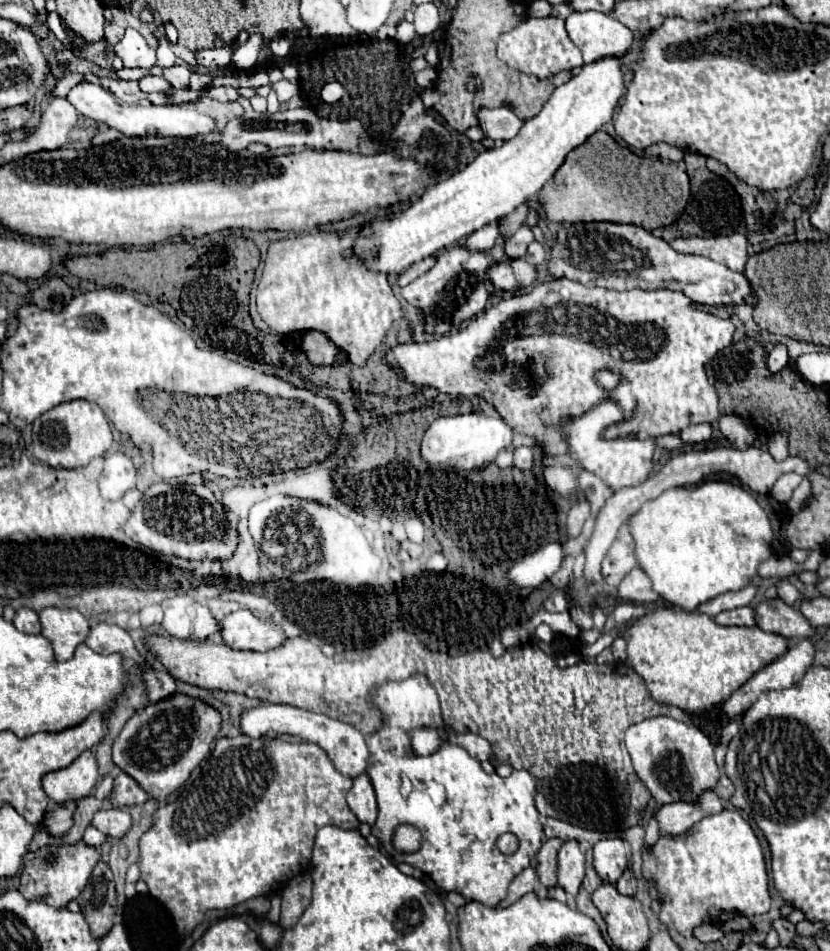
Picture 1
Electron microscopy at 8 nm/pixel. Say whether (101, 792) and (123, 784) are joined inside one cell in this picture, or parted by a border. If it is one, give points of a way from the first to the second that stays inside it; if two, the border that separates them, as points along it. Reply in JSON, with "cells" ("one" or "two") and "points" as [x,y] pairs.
{"cells":"two","points":[[108,804],[112,796],[114,786],[113,778]]}

